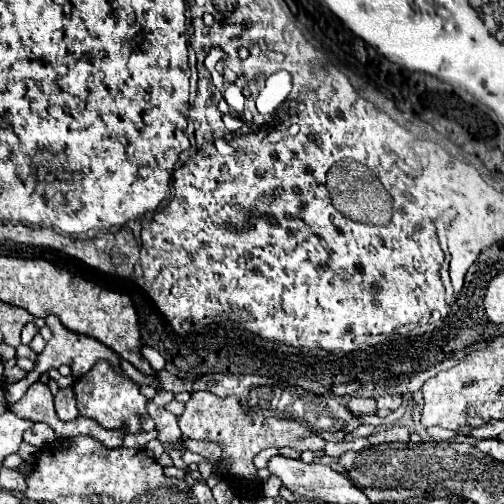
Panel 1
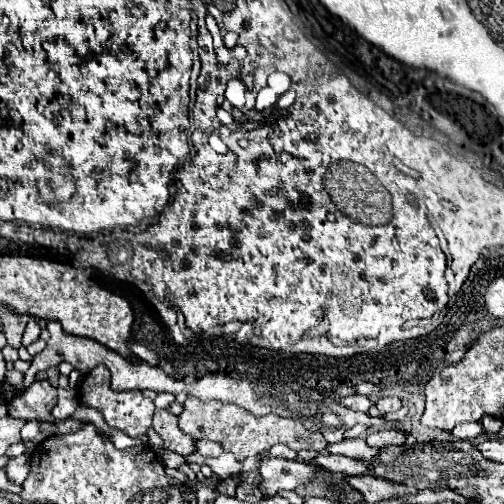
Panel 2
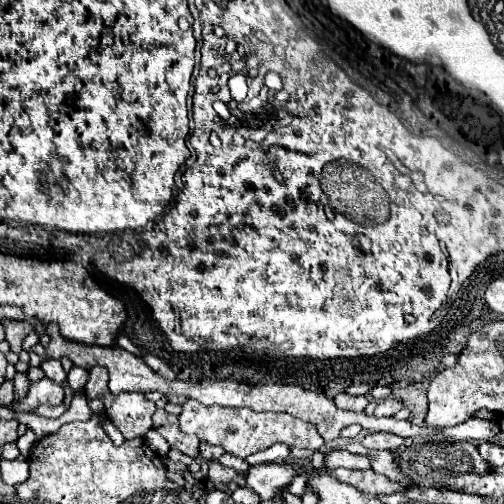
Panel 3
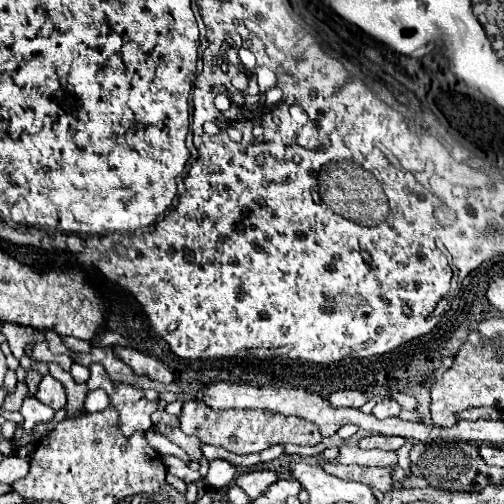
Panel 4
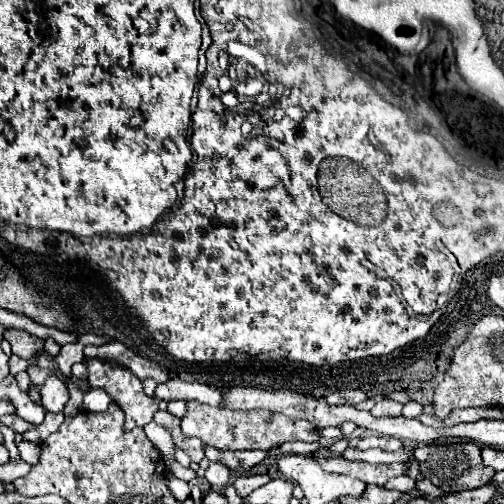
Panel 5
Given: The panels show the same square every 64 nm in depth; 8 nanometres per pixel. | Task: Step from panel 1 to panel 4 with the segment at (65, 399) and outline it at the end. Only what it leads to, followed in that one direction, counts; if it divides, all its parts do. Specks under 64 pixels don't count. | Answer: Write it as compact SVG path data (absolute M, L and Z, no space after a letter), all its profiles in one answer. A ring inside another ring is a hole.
M28 396L28 398L24 400L20 412L24 414L24 433L22 438L15 442L16 448L35 443L35 440L32 437L34 424L36 424L36 422L48 422L48 420L52 420L52 416L56 414L56 410L52 410L50 406L38 402L34 396Z

